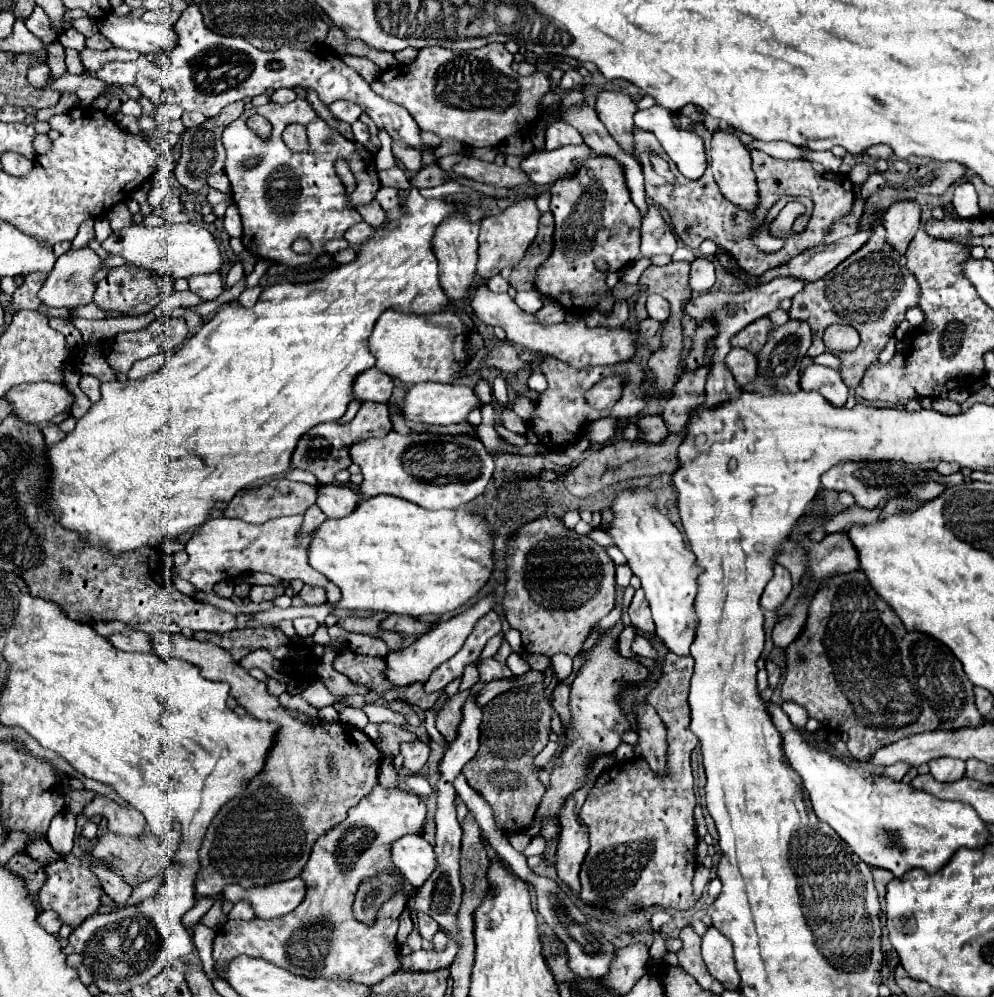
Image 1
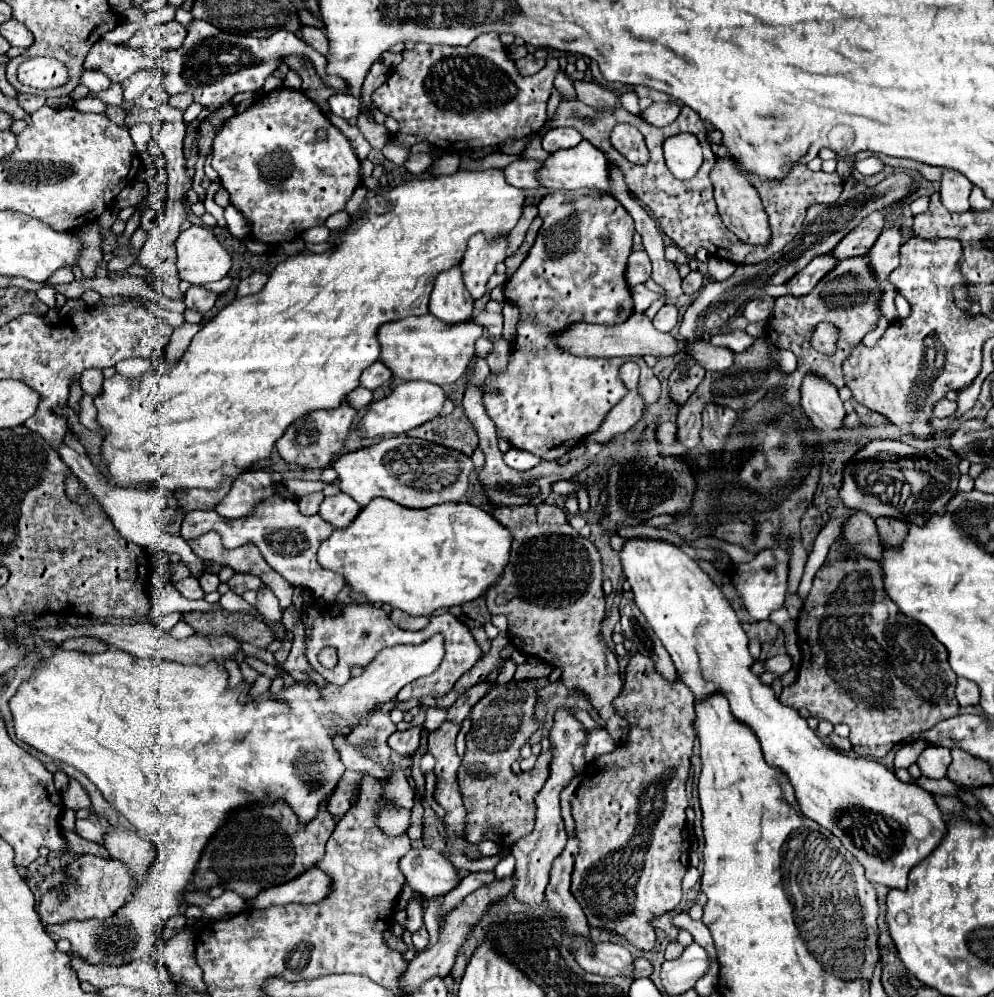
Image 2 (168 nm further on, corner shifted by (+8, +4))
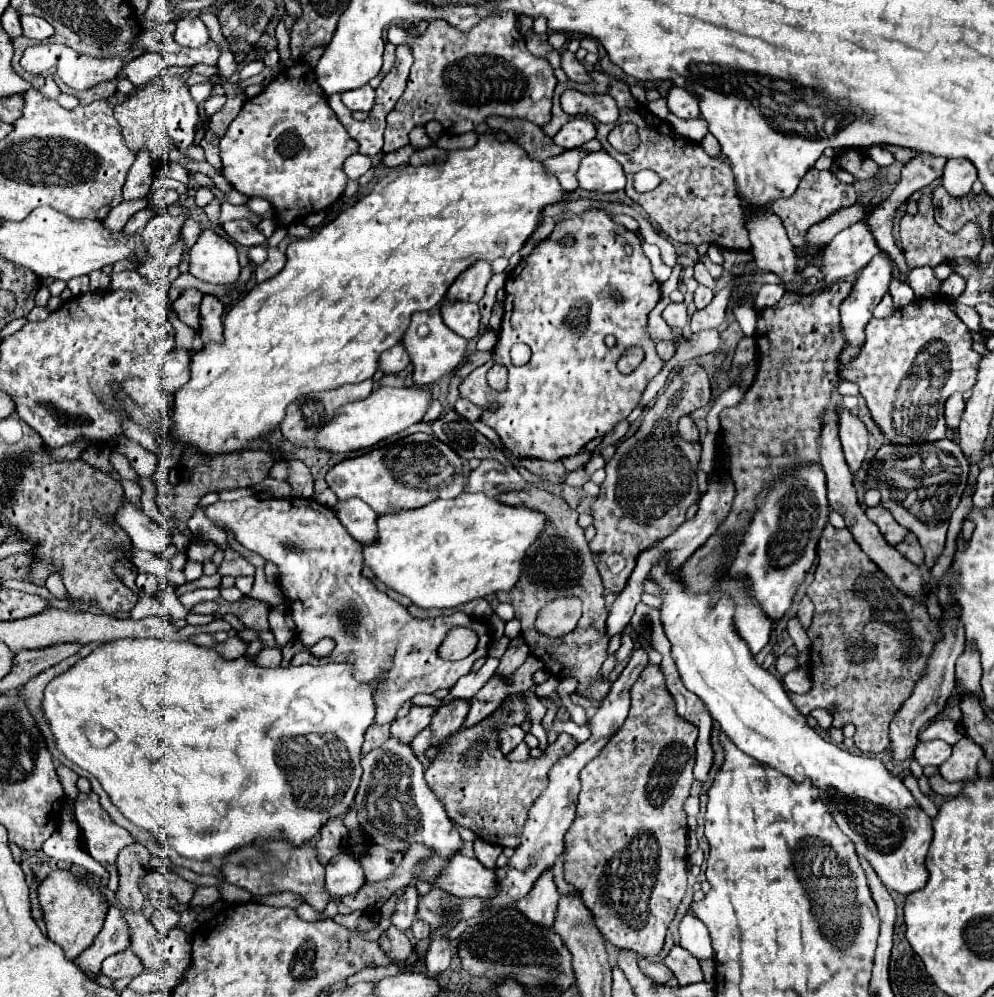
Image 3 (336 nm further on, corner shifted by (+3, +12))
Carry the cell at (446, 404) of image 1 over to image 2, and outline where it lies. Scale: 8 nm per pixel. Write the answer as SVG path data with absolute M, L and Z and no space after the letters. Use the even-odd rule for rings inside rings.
M412 380L412 382L402 382L400 386L394 388L390 396L384 396L380 400L370 402L366 412L360 416L358 430L360 438L376 438L376 436L398 436L406 434L412 428L418 428L420 424L436 418L442 410L446 396L444 390L436 384L428 384L422 380Z

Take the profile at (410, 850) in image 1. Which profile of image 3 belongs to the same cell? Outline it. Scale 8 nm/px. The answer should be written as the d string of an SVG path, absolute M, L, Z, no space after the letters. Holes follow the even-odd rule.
M461 852L449 858L449 864L445 864L445 872L437 876L435 886L455 896L493 898L497 894L493 870L485 868L477 858L463 856Z

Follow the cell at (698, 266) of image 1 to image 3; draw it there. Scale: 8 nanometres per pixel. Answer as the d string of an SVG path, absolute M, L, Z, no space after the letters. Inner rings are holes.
M699 284L693 298L695 298L695 306L697 306L697 308L705 308L705 306L711 302L711 298L713 298L713 290Z

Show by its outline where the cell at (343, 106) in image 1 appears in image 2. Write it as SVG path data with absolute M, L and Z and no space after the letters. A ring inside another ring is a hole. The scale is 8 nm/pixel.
M334 92L330 98L328 98L328 104L330 104L330 110L344 118L344 120L350 120L350 118L356 118L360 114L360 100L354 98L352 94L344 94L344 92Z

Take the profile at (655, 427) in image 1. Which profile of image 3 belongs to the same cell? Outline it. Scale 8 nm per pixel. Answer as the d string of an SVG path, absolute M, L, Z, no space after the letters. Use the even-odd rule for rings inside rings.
M683 416L683 418L679 420L679 436L681 436L683 440L687 440L687 442L697 442L699 430L697 430L695 422L691 420L691 416Z

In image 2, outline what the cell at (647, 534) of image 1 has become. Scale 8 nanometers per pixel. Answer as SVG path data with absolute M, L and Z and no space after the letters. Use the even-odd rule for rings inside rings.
M630 540L624 544L620 558L622 558L624 574L632 586L636 606L642 610L642 614L654 628L656 636L662 640L664 648L668 650L678 670L678 678L694 694L694 702L704 702L714 694L722 694L730 702L732 716L740 720L742 724L746 724L756 734L764 760L788 776L788 782L794 786L796 802L802 814L818 822L826 830L830 830L834 836L838 836L844 848L864 866L866 878L872 884L906 890L910 868L916 866L920 860L924 860L940 844L942 836L946 834L942 812L936 806L932 794L914 782L912 784L900 782L894 776L894 772L890 772L880 762L840 754L836 748L824 744L820 736L810 730L810 726L798 714L798 710L784 706L776 698L772 686L762 684L762 680L752 672L754 658L748 652L748 636L736 612L732 610L730 602L724 598L722 590L710 580L710 576L704 574L700 566L690 556L686 556L678 546L672 546L670 542ZM910 814L924 814L930 820L932 832L924 840L916 840L908 832Z

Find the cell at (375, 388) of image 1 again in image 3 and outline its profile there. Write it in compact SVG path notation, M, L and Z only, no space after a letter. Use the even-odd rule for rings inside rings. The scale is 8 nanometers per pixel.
M395 344L393 348L389 348L381 354L379 370L385 374L397 374L407 366L409 366L409 356L401 344Z

